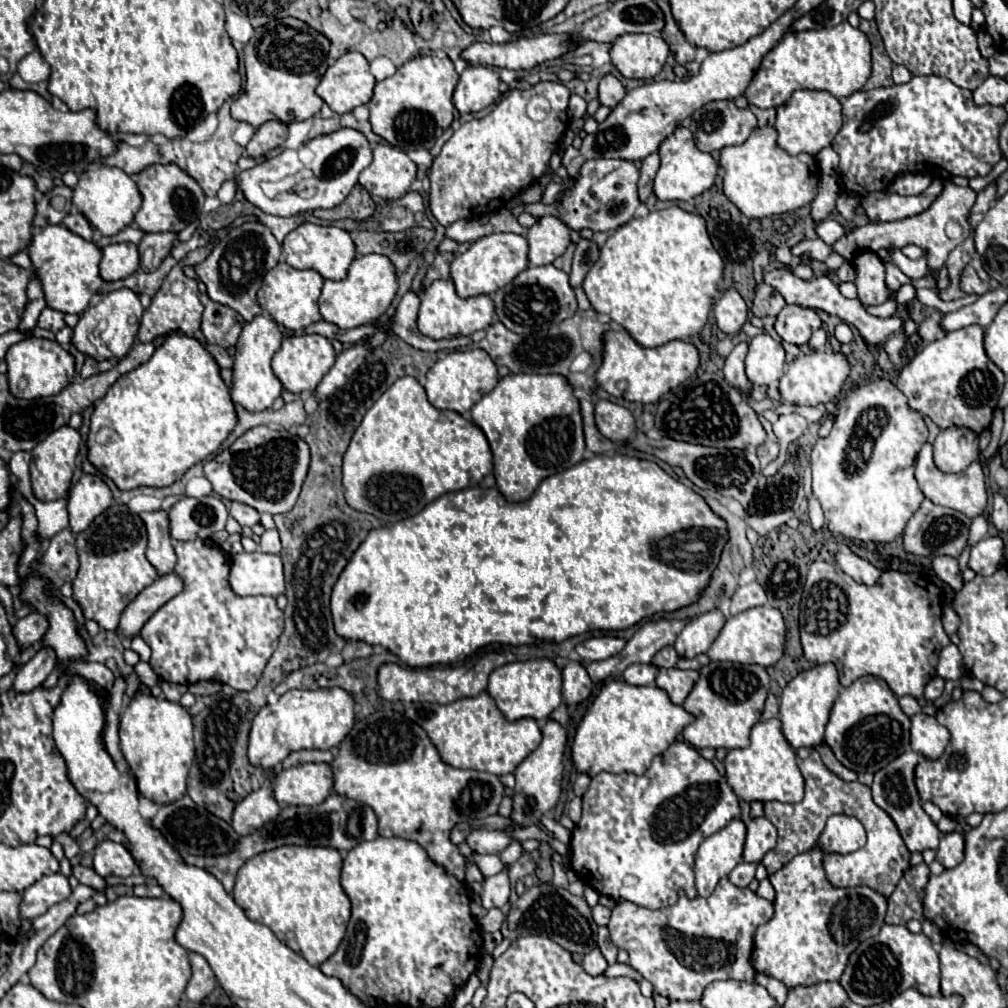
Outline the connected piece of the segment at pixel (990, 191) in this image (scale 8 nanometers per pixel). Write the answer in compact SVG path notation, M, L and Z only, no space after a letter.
M990 182L980 194L978 194L978 204L974 206L972 214L984 214L988 208L990 208L990 202L994 200L996 196L996 182Z

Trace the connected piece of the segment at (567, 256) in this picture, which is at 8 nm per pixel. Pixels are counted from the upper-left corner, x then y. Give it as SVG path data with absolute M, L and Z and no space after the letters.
M570 243L570 245L574 246L568 246L565 253L559 258L557 258L553 263L553 265L556 266L556 268L563 270L567 274L571 272L574 251L576 248L574 243Z

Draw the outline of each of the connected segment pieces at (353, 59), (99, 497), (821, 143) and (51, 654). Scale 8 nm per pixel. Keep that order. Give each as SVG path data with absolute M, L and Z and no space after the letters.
M348 52L340 56L336 64L324 72L316 94L336 114L346 114L356 106L368 104L376 82L368 66L368 60L360 52Z
M82 474L80 480L76 482L74 490L70 492L70 502L68 502L68 514L70 514L70 526L72 532L82 532L92 524L104 508L112 502L112 492L108 484L100 476L92 474Z
M796 90L790 100L776 108L776 130L778 130L778 144L788 154L818 154L822 148L830 146L834 136L842 126L842 106L840 102L828 94L818 90Z
M48 646L40 648L36 652L36 656L20 668L20 672L14 680L14 688L18 692L30 692L32 688L40 686L48 678L48 674L54 670L56 660L58 658L56 658L56 652L52 648L48 648Z

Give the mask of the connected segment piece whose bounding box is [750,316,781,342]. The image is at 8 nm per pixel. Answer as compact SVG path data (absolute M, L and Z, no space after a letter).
M753 316L750 319L750 322L752 325L754 325L757 328L764 329L765 331L767 331L767 333L769 333L772 337L774 337L774 339L781 342L781 339L776 334L775 329L774 329L775 321L776 321L776 317L758 318L756 316Z

